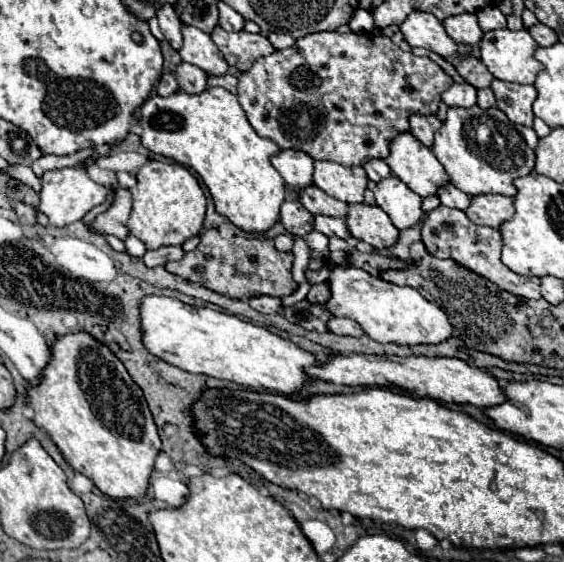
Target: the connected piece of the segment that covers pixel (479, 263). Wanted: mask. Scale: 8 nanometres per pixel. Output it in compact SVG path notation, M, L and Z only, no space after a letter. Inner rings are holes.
M439 206L437 210L429 212L423 220L423 244L429 254L435 258L451 258L457 264L465 266L467 270L495 282L499 288L521 296L521 298L541 298L539 286L533 284L527 276L511 272L501 262L501 232L489 226L477 226L473 224L465 212L453 210L447 206Z

